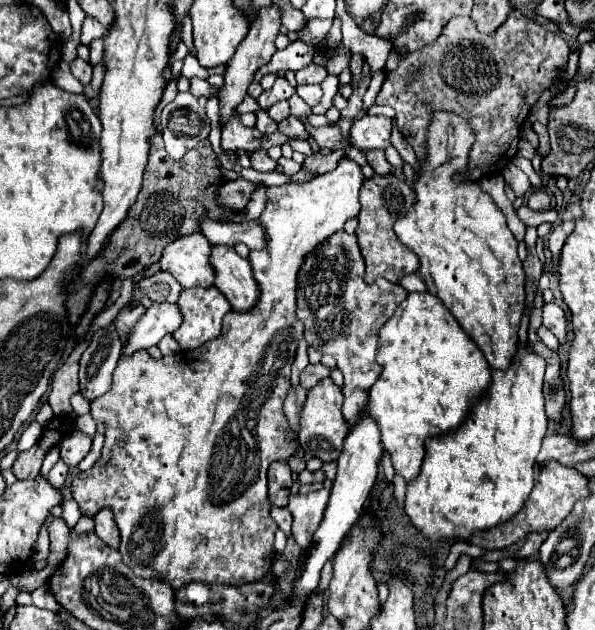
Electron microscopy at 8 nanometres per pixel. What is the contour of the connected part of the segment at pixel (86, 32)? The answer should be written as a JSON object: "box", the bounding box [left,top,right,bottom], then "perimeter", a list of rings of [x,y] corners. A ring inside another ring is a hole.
{"box":[82,16,108,46],"perimeter":[[[86,16],[86,18],[84,18],[84,26],[82,26],[82,44],[90,46],[92,40],[102,38],[102,36],[106,36],[106,34],[108,34],[108,28],[104,28],[96,18],[92,18],[92,16]]]}

